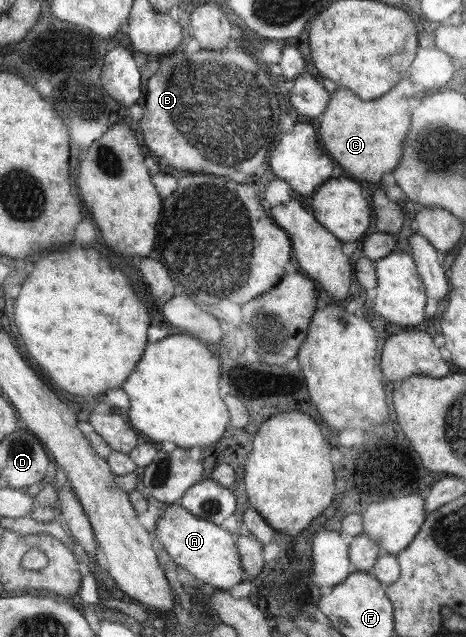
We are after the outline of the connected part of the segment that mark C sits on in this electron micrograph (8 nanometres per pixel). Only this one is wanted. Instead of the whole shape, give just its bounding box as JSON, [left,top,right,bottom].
[321,78,413,182]

